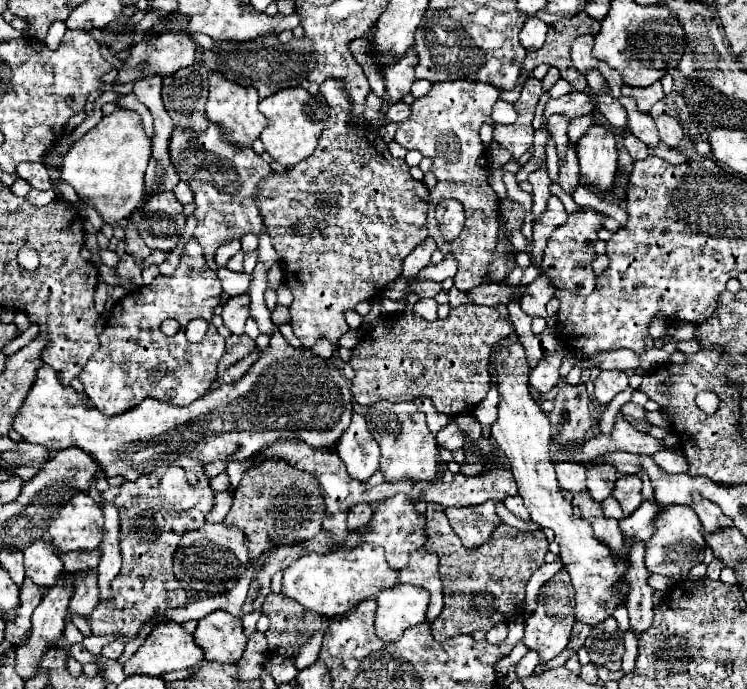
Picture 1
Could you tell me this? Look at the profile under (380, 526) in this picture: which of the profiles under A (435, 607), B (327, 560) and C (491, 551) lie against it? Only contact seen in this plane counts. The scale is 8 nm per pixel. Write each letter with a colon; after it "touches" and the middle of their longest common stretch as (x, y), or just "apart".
A: touches (409, 558)
B: touches (383, 552)
C: touches (424, 532)

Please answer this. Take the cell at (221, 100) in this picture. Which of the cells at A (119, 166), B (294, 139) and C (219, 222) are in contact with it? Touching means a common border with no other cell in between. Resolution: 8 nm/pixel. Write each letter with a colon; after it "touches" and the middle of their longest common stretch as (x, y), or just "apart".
A: apart
B: touches (264, 115)
C: touches (225, 136)

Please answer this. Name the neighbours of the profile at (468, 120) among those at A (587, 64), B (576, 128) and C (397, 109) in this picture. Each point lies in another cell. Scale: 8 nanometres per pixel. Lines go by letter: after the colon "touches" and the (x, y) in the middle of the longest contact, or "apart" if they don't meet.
A: apart
B: apart
C: touches (409, 117)

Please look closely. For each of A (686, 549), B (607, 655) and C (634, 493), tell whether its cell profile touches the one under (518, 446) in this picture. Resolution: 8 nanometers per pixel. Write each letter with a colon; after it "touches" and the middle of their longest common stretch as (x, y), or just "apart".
A: touches (655, 524)
B: touches (602, 621)
C: touches (635, 509)

